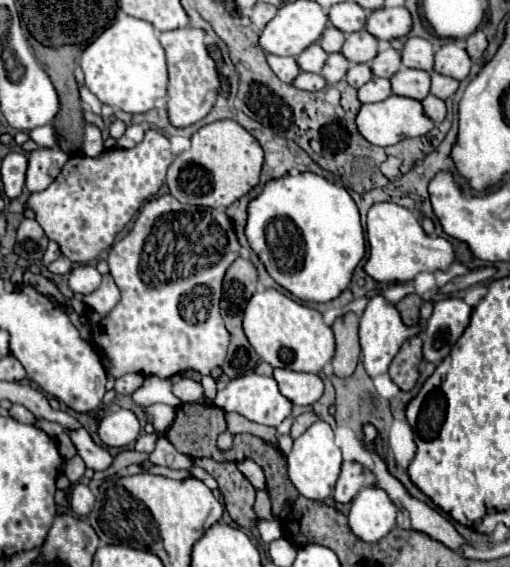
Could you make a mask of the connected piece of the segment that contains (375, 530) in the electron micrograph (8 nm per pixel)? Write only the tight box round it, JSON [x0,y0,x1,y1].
[349,486,397,542]

